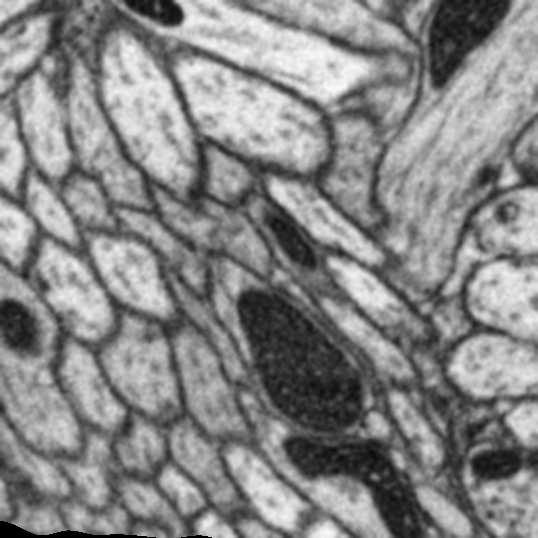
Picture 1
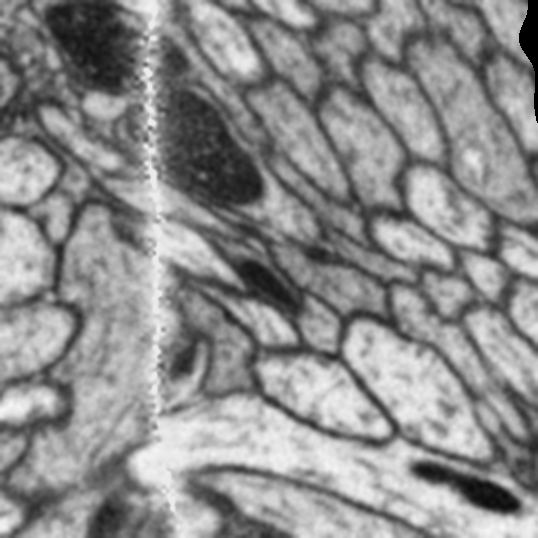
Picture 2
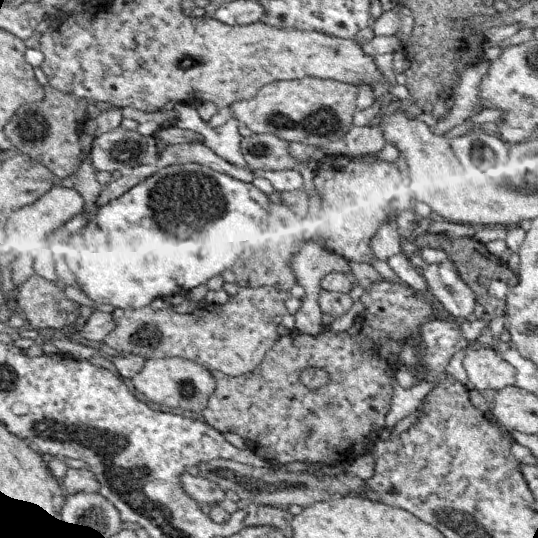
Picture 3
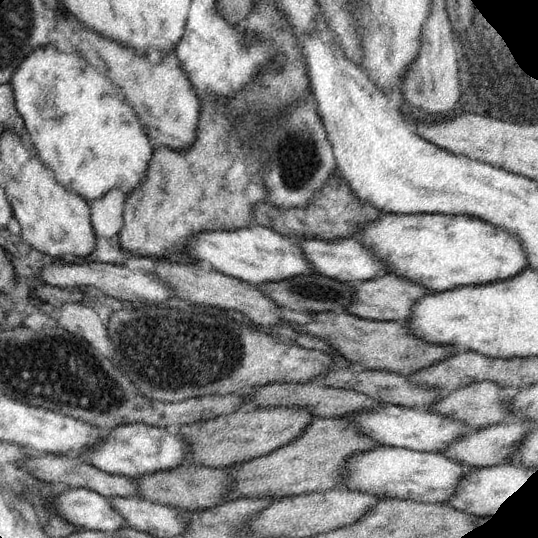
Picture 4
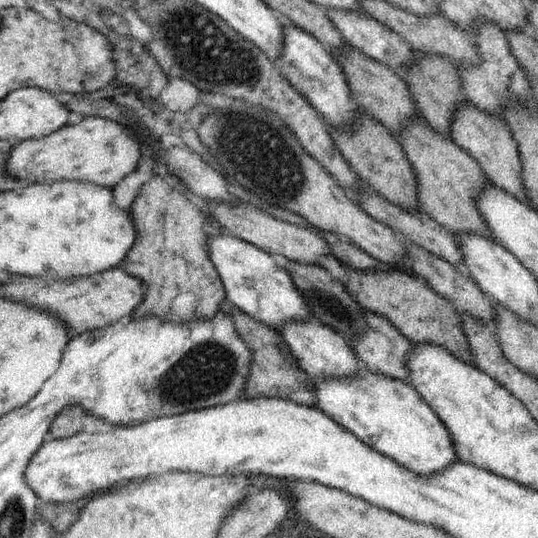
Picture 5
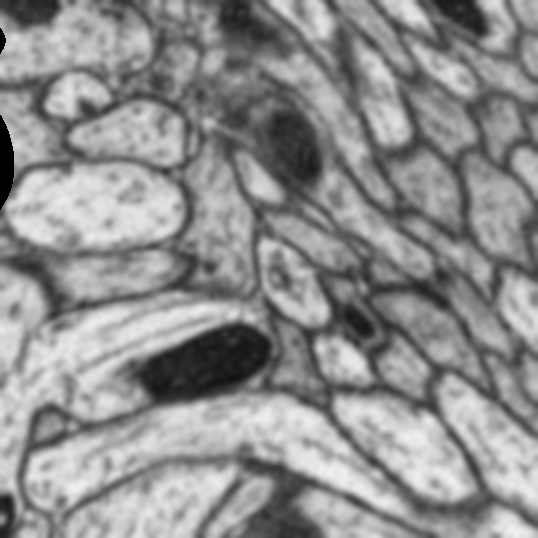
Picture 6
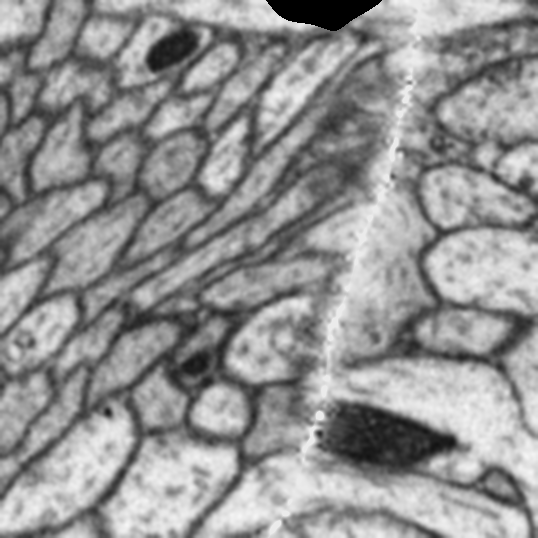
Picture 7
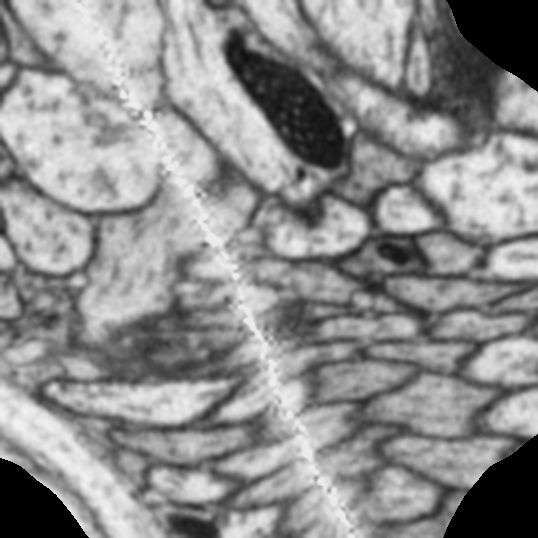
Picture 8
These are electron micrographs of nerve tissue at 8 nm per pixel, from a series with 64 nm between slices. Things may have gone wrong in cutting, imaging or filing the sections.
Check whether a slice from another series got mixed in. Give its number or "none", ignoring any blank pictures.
3

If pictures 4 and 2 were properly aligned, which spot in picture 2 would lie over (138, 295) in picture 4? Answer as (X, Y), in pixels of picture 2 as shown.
(130, 161)

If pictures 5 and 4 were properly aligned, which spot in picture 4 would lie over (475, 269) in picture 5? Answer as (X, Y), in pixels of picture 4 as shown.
(408, 414)

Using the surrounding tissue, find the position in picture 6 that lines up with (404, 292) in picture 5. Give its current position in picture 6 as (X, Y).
(420, 302)

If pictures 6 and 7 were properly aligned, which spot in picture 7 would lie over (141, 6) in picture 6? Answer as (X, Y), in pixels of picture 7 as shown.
(477, 70)

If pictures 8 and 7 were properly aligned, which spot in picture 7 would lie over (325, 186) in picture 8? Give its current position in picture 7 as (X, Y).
(288, 388)

